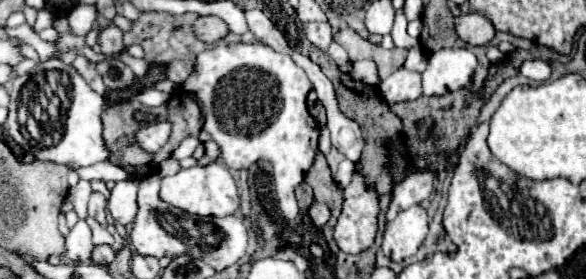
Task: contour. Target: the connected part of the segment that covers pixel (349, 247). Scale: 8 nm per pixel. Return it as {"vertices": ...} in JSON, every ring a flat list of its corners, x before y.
{"vertices":[[356,173,348,187,344,187,344,207,336,223,336,243,344,253,360,253,374,243,378,231,378,195,364,185]]}

